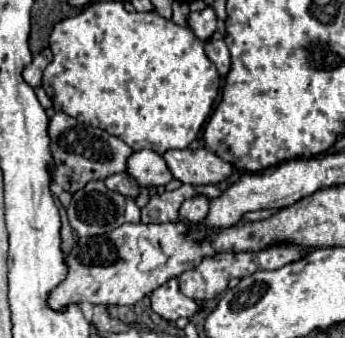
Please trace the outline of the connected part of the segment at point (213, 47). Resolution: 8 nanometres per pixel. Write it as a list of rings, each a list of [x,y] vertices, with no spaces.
[[[220,38],[220,40],[208,40],[206,42],[206,54],[208,58],[214,62],[214,66],[218,68],[218,74],[222,78],[226,78],[226,74],[230,72],[230,52],[228,52],[228,46],[226,42]]]

